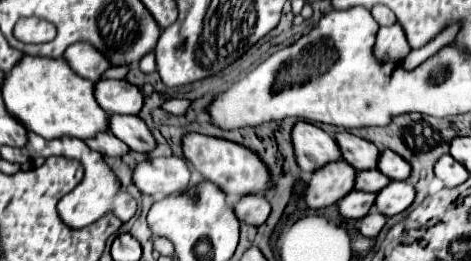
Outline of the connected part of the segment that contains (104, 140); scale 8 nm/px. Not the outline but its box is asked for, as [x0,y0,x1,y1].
[86,131,128,157]

